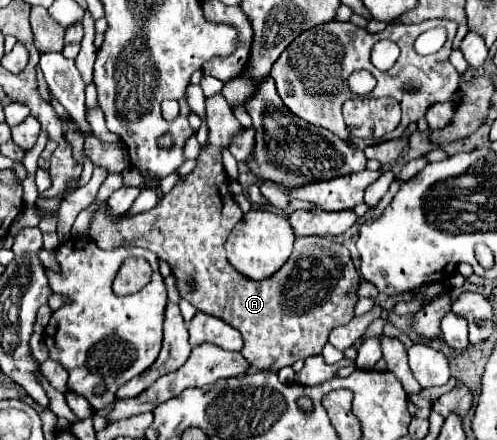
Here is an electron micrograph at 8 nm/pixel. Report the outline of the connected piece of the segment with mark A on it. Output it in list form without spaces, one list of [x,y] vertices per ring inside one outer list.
[[[222,94],[206,98],[206,122],[210,132],[208,136],[210,146],[200,150],[196,170],[184,176],[184,180],[178,182],[172,192],[168,192],[152,210],[144,214],[138,214],[134,218],[124,218],[118,222],[116,218],[110,218],[106,214],[106,208],[98,210],[90,226],[90,238],[98,244],[100,250],[112,250],[120,246],[140,246],[140,248],[152,250],[158,258],[168,260],[168,264],[172,266],[172,272],[178,278],[180,296],[186,298],[200,312],[218,316],[226,324],[236,328],[244,340],[240,354],[248,360],[250,366],[258,370],[278,372],[284,366],[292,366],[296,360],[306,360],[308,356],[320,354],[324,344],[328,342],[330,330],[336,326],[346,326],[354,318],[354,306],[358,300],[356,290],[360,284],[360,276],[350,260],[348,248],[326,236],[296,238],[294,252],[288,258],[288,262],[274,276],[266,280],[256,282],[240,274],[226,260],[226,252],[224,252],[224,242],[230,230],[242,220],[244,214],[238,208],[238,204],[232,200],[232,194],[228,190],[228,178],[222,166],[222,146],[228,146],[230,138],[238,134],[242,126],[234,118],[232,110],[226,106],[226,100]]]

